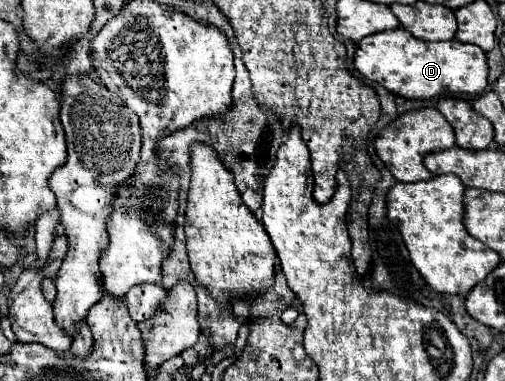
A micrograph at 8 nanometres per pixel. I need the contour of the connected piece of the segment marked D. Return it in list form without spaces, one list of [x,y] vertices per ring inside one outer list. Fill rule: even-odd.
[[[402,27],[364,37],[356,45],[354,67],[368,81],[382,85],[404,99],[430,99],[442,91],[478,95],[488,85],[488,63],[480,47],[456,39],[440,43],[422,41]]]

